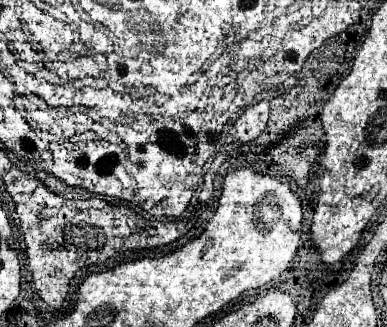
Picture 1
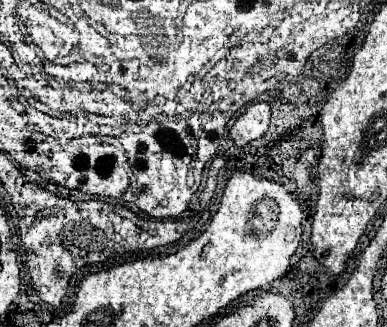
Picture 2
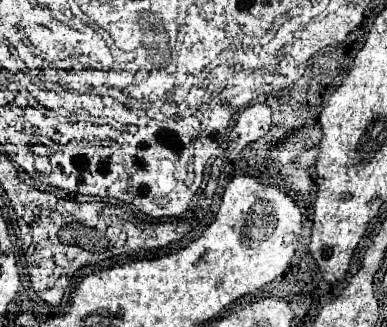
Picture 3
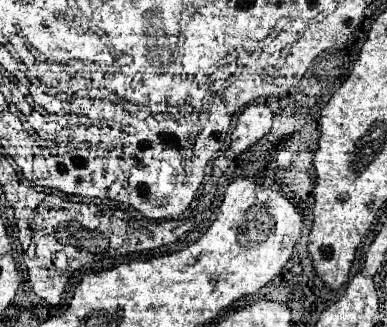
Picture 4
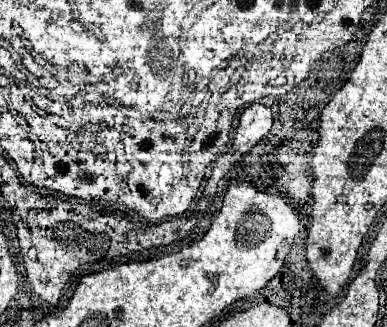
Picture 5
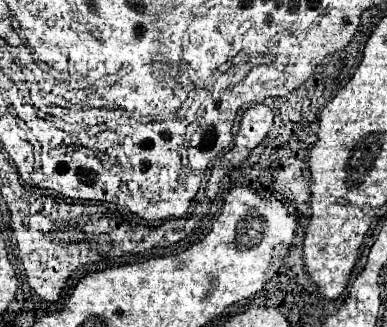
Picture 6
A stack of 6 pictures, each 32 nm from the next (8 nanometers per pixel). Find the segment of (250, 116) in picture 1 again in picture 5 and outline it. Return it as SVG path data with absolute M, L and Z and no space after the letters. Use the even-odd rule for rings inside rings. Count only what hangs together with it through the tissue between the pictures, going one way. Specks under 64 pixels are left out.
M252 104L248 106L238 122L238 128L232 136L232 148L230 148L230 162L240 162L240 156L250 152L254 144L258 144L272 128L272 110L264 104Z

